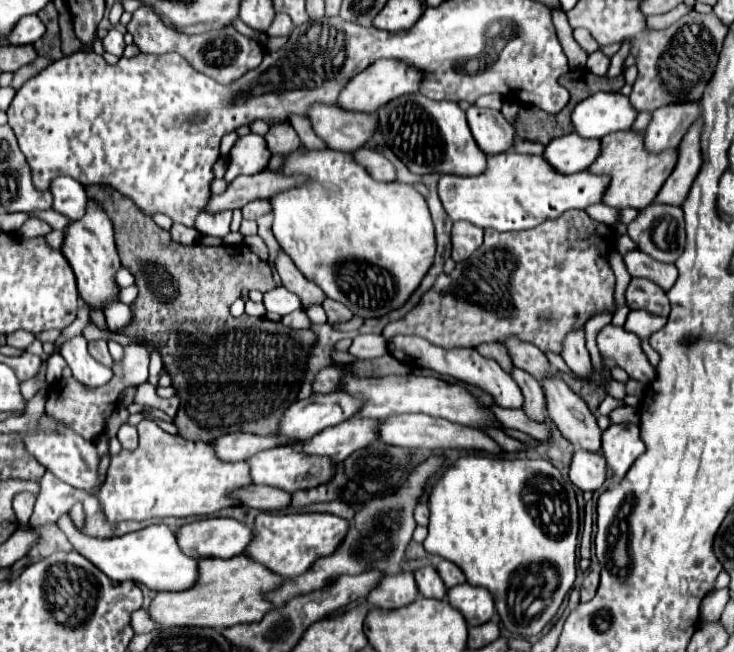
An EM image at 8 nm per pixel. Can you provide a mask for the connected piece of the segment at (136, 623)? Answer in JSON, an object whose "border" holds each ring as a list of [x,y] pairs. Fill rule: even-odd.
{"border":[[[140,609],[138,613],[134,611],[132,627],[134,627],[134,631],[136,631],[136,633],[150,633],[150,631],[154,631],[154,629],[156,629],[156,625],[154,625],[154,623],[150,623],[150,619],[148,619],[148,615],[146,615],[146,611],[144,611],[144,609]]]}

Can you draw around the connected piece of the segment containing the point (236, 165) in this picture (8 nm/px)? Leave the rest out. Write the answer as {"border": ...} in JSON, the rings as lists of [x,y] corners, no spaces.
{"border":[[[250,133],[246,137],[240,137],[230,151],[228,171],[224,179],[232,183],[238,175],[254,175],[264,171],[268,167],[270,155],[272,153],[268,151],[266,139],[262,135]]]}

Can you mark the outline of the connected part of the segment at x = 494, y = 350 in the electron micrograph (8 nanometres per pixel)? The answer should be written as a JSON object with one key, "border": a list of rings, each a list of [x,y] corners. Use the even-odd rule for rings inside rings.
{"border":[[[484,343],[482,347],[478,347],[478,353],[484,355],[484,357],[494,359],[502,369],[506,369],[506,373],[510,373],[514,369],[512,359],[508,355],[508,349],[504,345],[500,345],[500,343]]]}

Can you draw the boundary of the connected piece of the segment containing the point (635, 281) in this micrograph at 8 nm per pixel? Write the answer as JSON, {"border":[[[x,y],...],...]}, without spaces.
{"border":[[[632,277],[628,289],[626,289],[626,305],[630,311],[644,309],[652,315],[668,317],[670,315],[670,301],[666,297],[666,291],[658,287],[650,279]]]}

